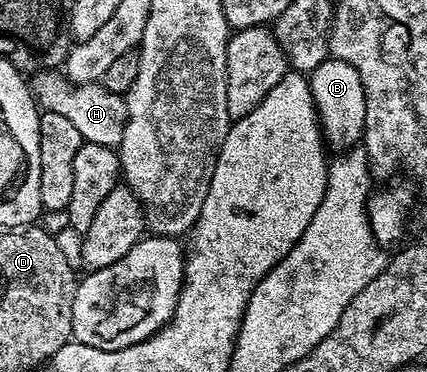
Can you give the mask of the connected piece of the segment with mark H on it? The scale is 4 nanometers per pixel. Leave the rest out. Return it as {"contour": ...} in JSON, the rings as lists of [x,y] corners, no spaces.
{"contour":[[[58,70],[39,71],[32,80],[32,90],[43,111],[58,112],[74,123],[79,129],[83,141],[119,147],[122,143],[123,130],[126,127],[127,108],[125,99],[116,93],[108,92],[101,83],[90,82],[88,85],[74,86]]]}

